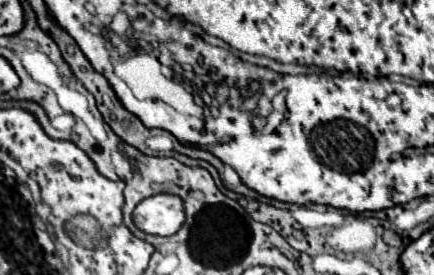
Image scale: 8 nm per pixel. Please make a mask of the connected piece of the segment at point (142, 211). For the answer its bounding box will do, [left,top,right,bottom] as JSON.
[132,194,184,236]

